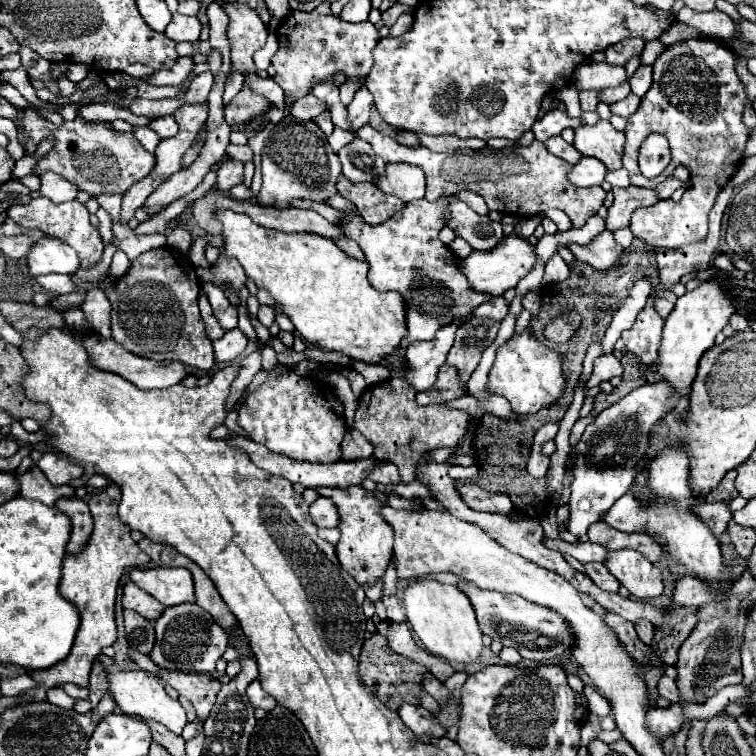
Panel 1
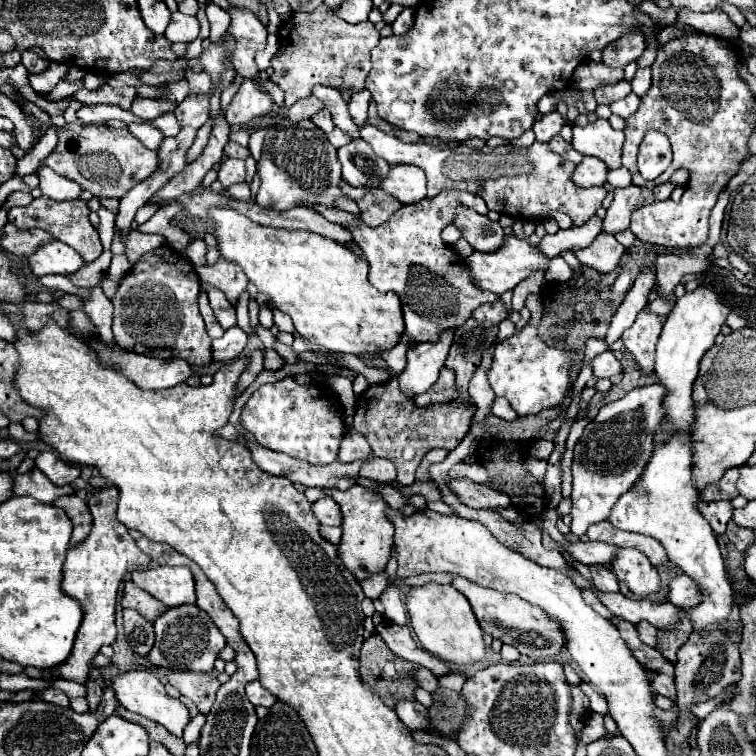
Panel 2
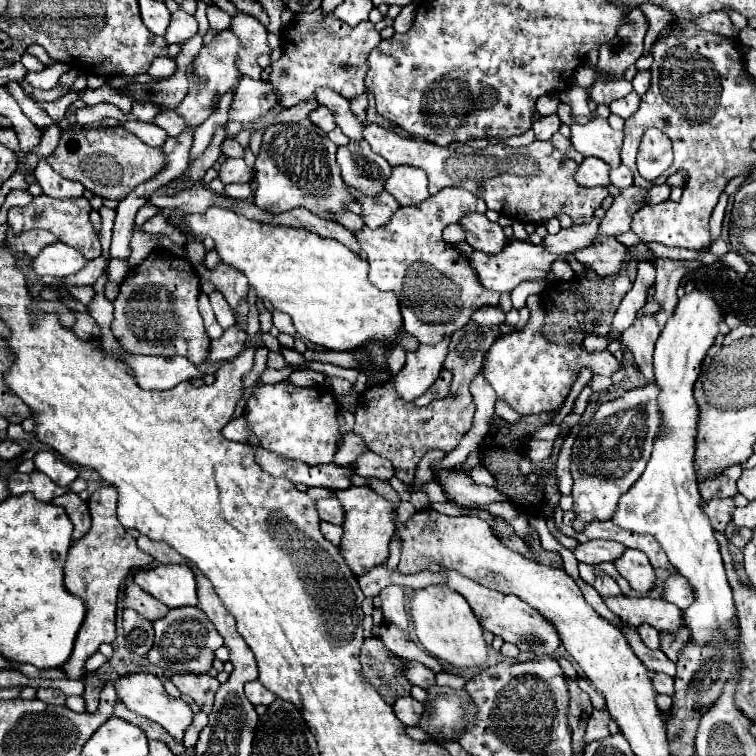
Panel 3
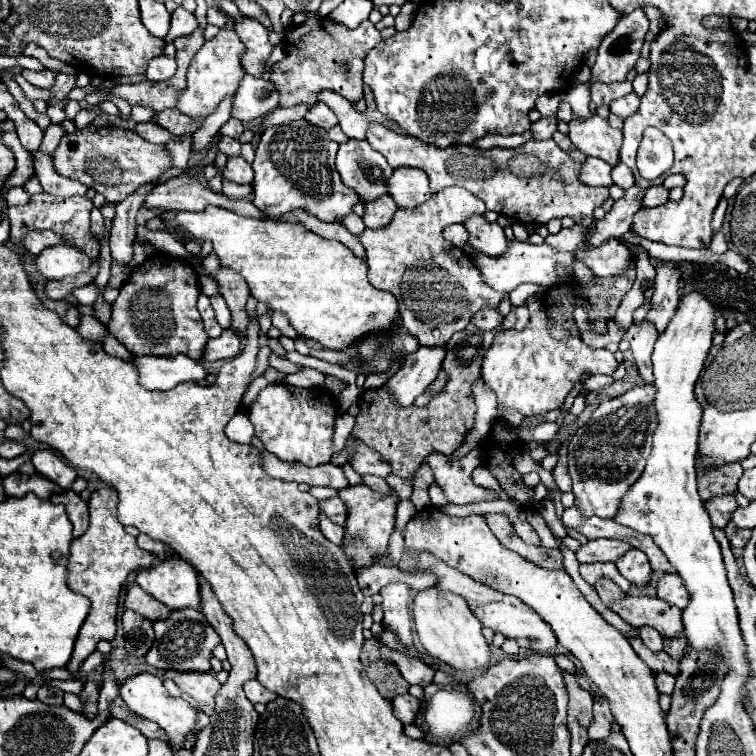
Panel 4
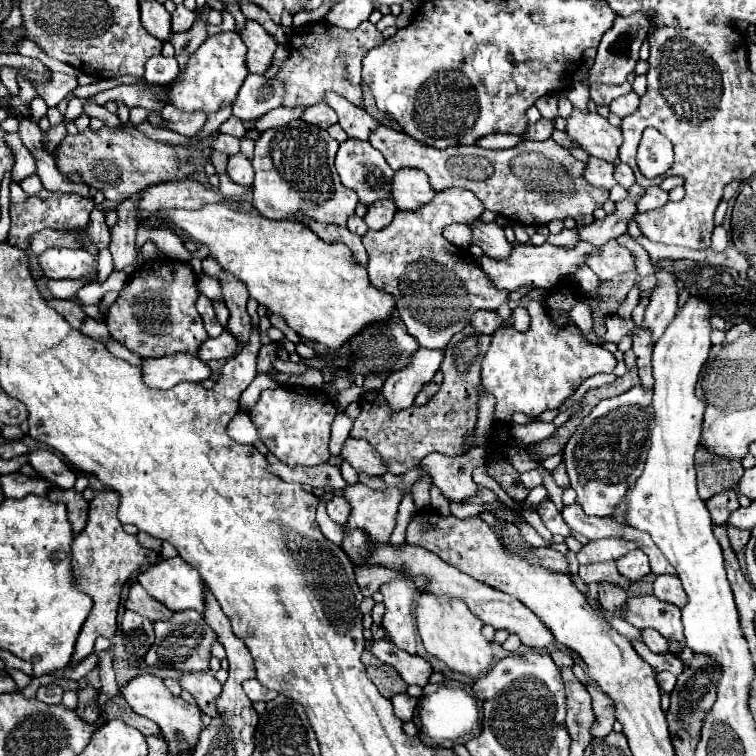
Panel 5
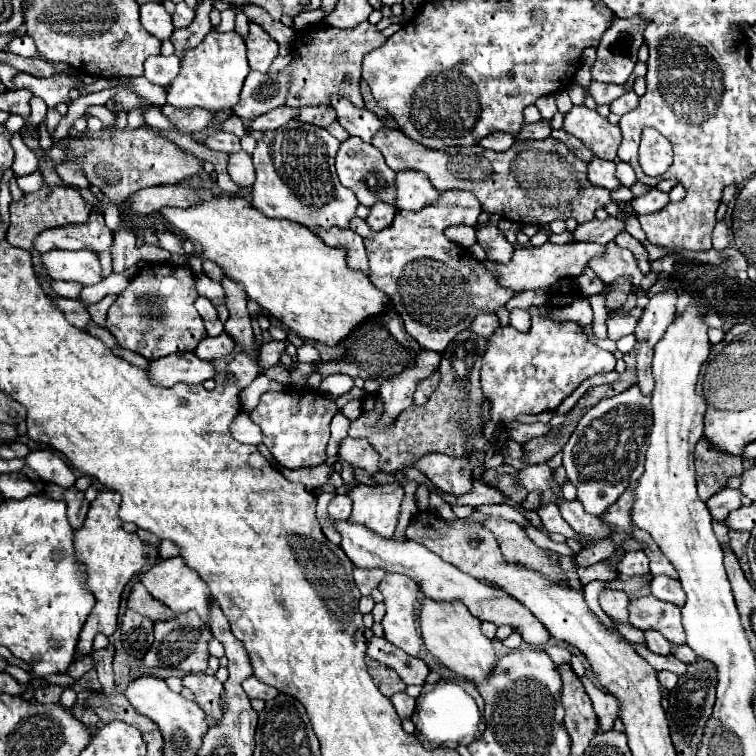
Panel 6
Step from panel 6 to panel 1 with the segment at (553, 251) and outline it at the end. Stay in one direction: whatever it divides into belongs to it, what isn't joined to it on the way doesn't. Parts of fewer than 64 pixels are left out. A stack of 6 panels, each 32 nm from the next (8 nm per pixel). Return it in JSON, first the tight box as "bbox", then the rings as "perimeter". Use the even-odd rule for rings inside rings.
{"bbox":[460,234,536,296],"perimeter":[[[510,234],[510,236],[504,236],[504,240],[496,248],[492,248],[492,252],[472,250],[470,256],[462,260],[460,270],[464,272],[464,276],[468,276],[468,284],[472,284],[476,292],[500,296],[508,288],[514,288],[532,270],[534,262],[536,262],[536,254],[532,246],[518,234]]]}

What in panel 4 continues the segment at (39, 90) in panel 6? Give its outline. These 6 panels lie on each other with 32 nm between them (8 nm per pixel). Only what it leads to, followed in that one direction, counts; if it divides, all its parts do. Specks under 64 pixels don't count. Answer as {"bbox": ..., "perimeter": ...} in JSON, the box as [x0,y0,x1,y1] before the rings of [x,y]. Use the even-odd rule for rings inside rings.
{"bbox":[50,73,76,102],"perimeter":[[[58,73],[58,78],[56,78],[56,84],[52,86],[52,92],[54,92],[54,98],[50,102],[56,102],[56,100],[62,100],[64,94],[68,94],[70,90],[75,88],[76,76]]]}

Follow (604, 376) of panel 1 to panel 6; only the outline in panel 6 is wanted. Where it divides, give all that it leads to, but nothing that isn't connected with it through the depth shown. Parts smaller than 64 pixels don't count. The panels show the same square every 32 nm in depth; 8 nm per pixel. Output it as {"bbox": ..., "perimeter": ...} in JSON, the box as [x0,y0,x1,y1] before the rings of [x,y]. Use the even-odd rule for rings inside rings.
{"bbox":[482,308,616,426],"perimeter":[[[530,308],[530,316],[532,328],[527,333],[520,333],[510,325],[499,327],[490,336],[488,350],[482,358],[482,392],[488,400],[492,400],[492,420],[502,426],[510,426],[518,414],[540,414],[546,410],[556,410],[562,400],[568,398],[586,378],[612,372],[616,366],[614,354],[588,342],[586,334],[576,322],[553,322],[542,316],[538,308]]]}

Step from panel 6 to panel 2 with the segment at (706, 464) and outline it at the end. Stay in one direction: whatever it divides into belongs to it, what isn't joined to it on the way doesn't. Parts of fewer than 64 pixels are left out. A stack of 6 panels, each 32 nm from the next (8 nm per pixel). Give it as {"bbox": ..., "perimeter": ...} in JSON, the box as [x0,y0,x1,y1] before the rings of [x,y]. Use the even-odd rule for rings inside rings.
{"bbox":[702,468,738,500],"perimeter":[[[730,468],[720,482],[708,486],[704,492],[702,492],[702,500],[732,500],[738,496],[738,490],[736,490],[736,480],[738,480],[738,468]]]}

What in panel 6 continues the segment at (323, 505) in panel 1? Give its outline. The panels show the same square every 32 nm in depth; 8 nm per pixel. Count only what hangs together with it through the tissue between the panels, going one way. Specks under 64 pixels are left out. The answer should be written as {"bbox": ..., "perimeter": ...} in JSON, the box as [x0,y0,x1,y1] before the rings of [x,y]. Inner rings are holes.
{"bbox":[328,494,352,520],"perimeter":[[[338,494],[332,498],[332,502],[328,504],[328,514],[334,520],[348,520],[352,512],[352,500],[346,494]]]}

